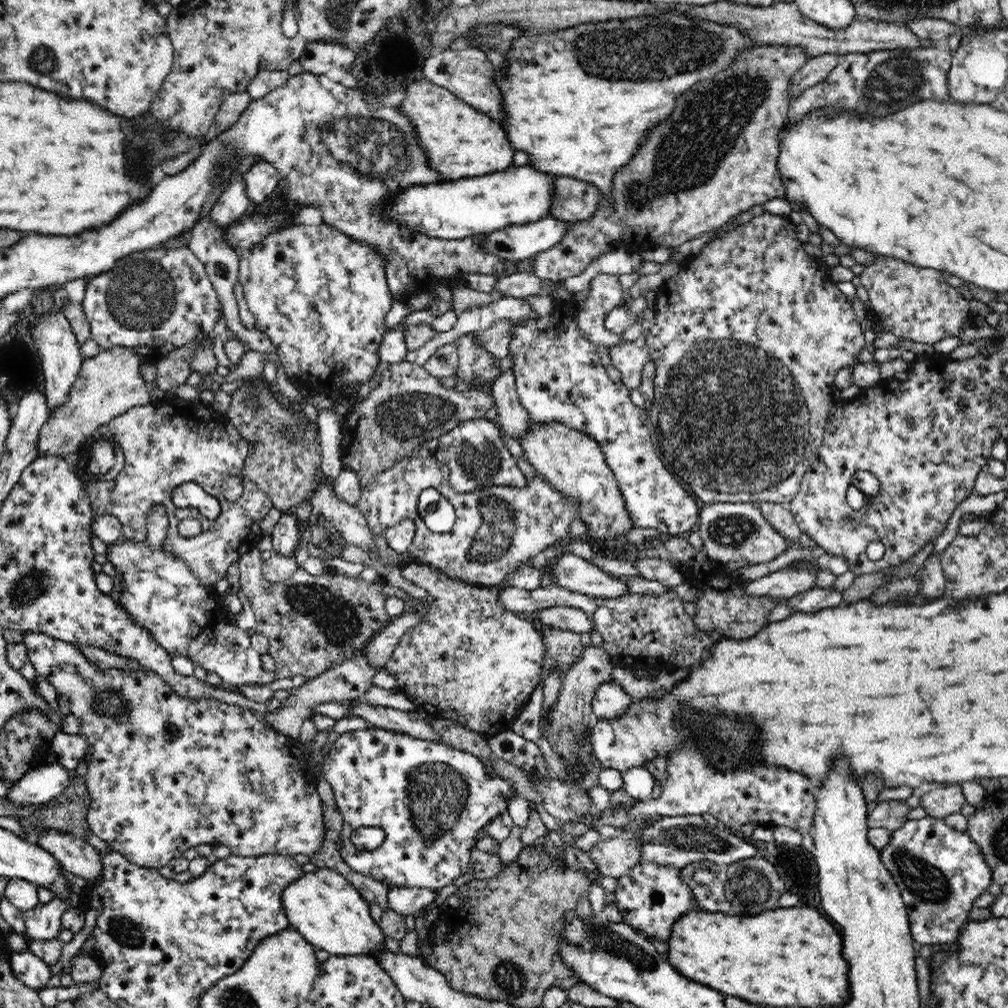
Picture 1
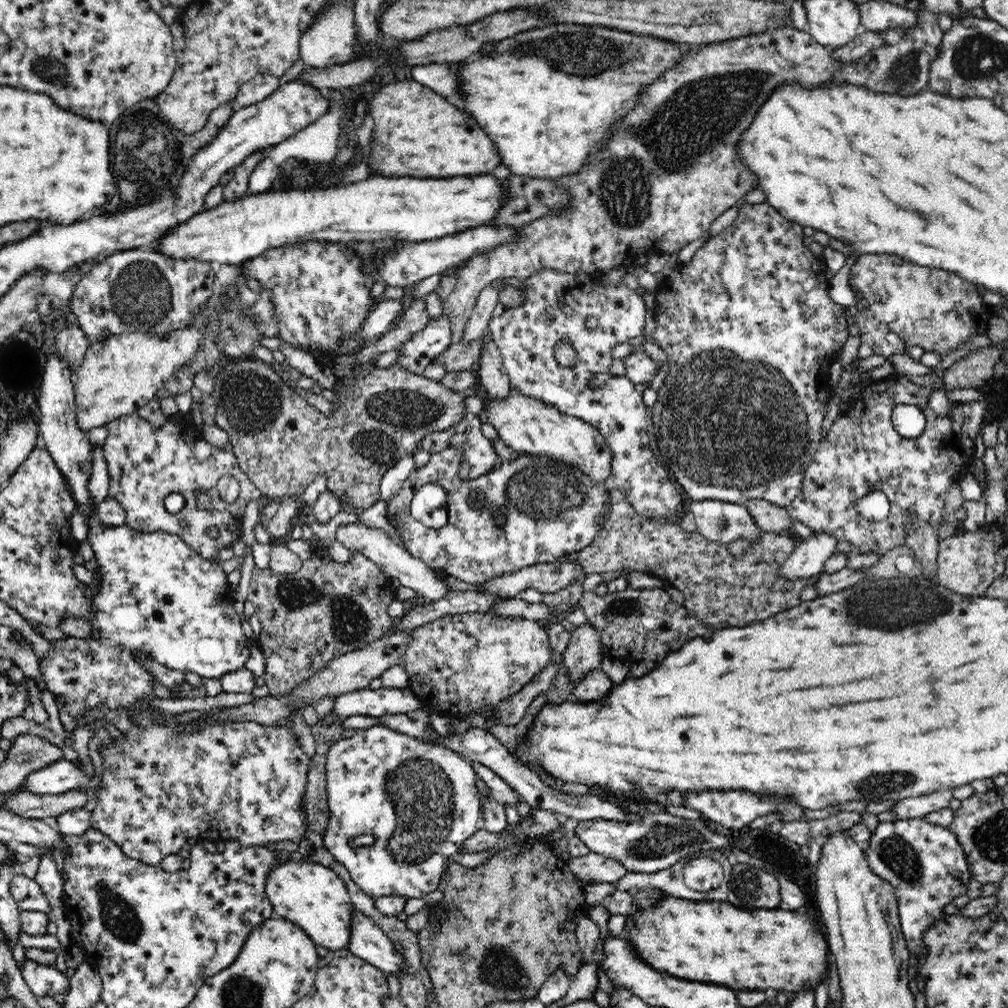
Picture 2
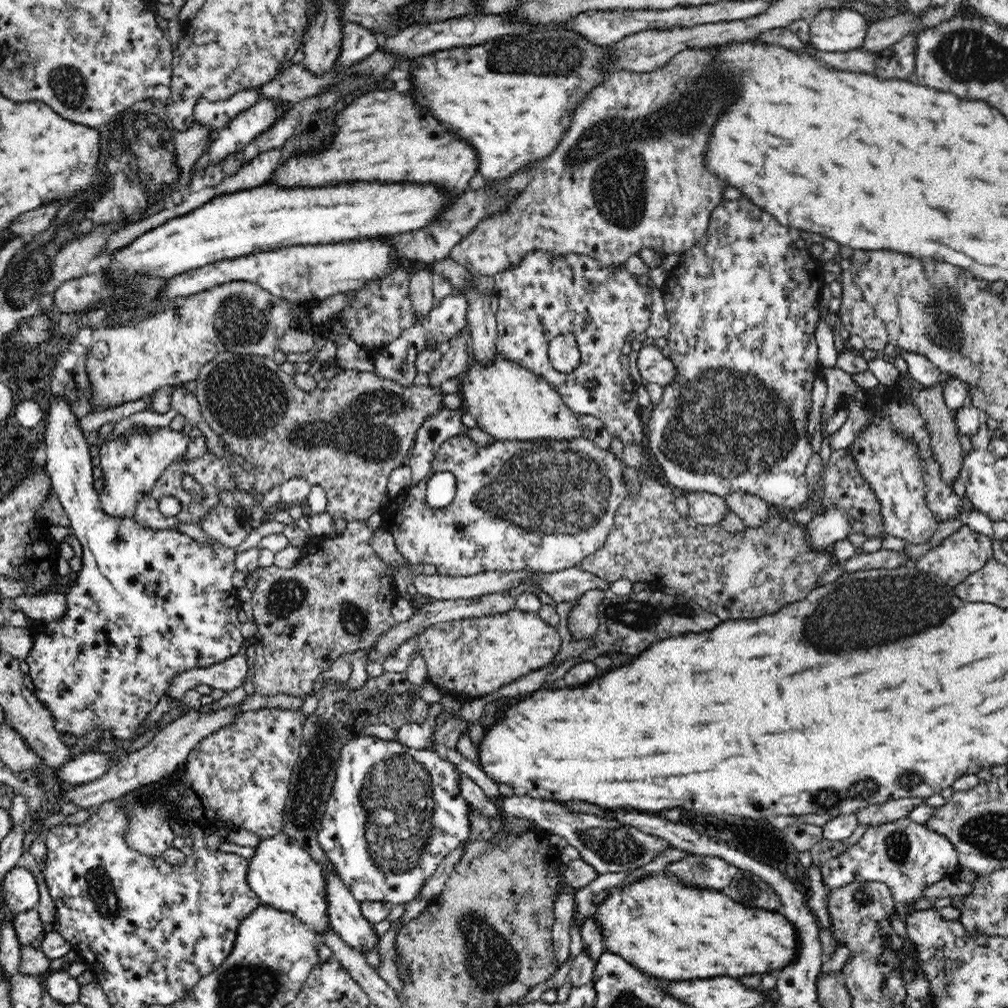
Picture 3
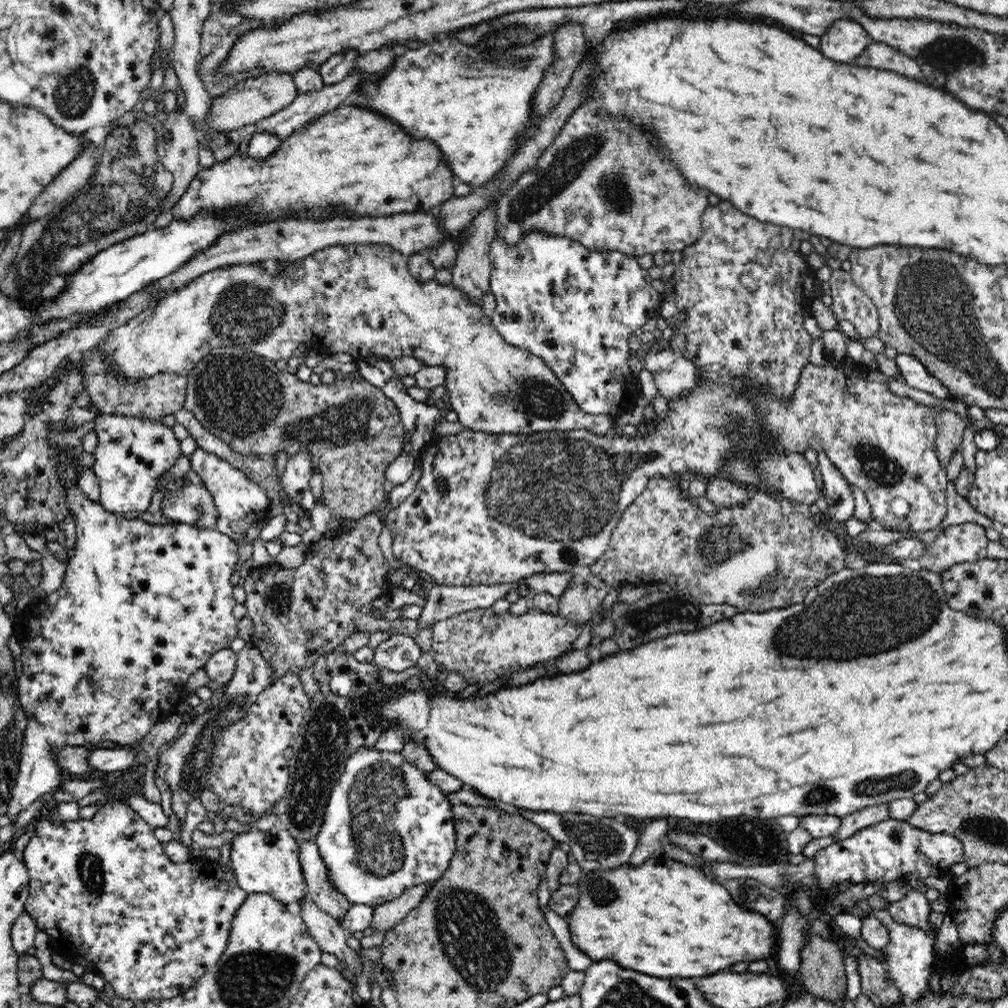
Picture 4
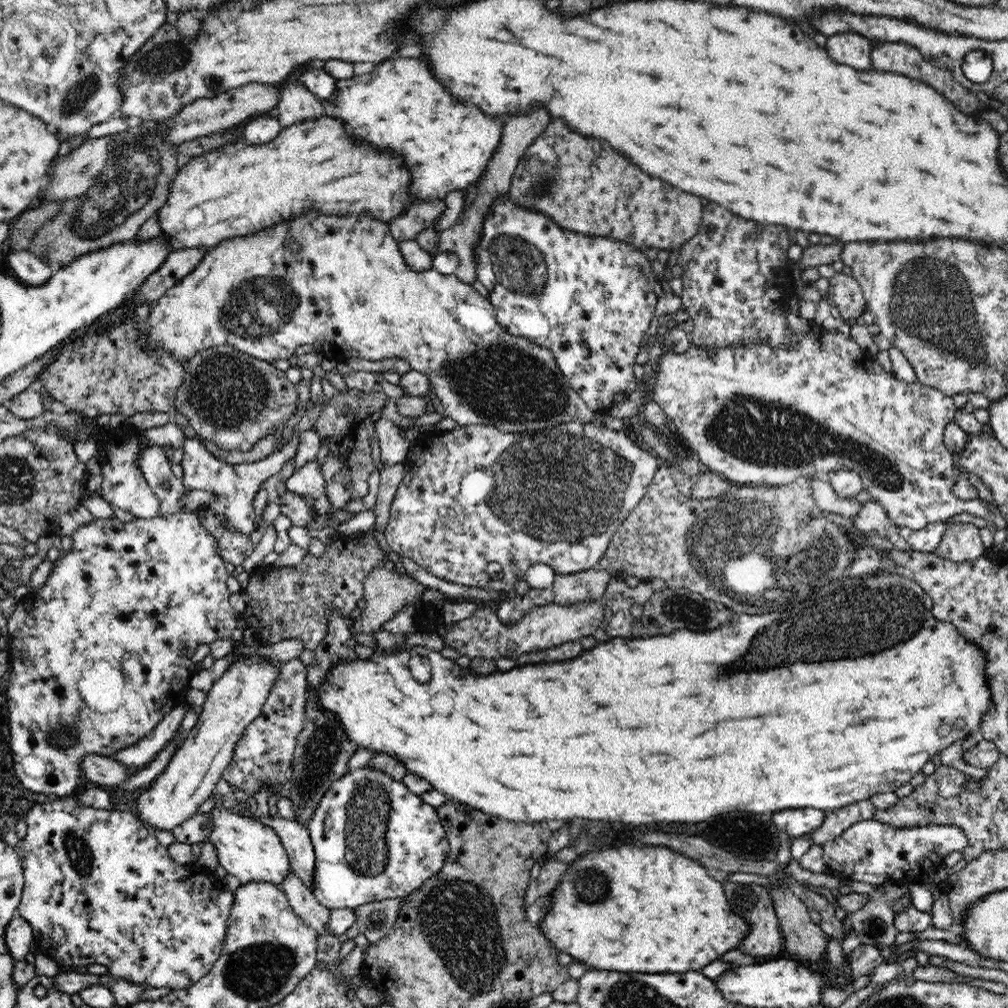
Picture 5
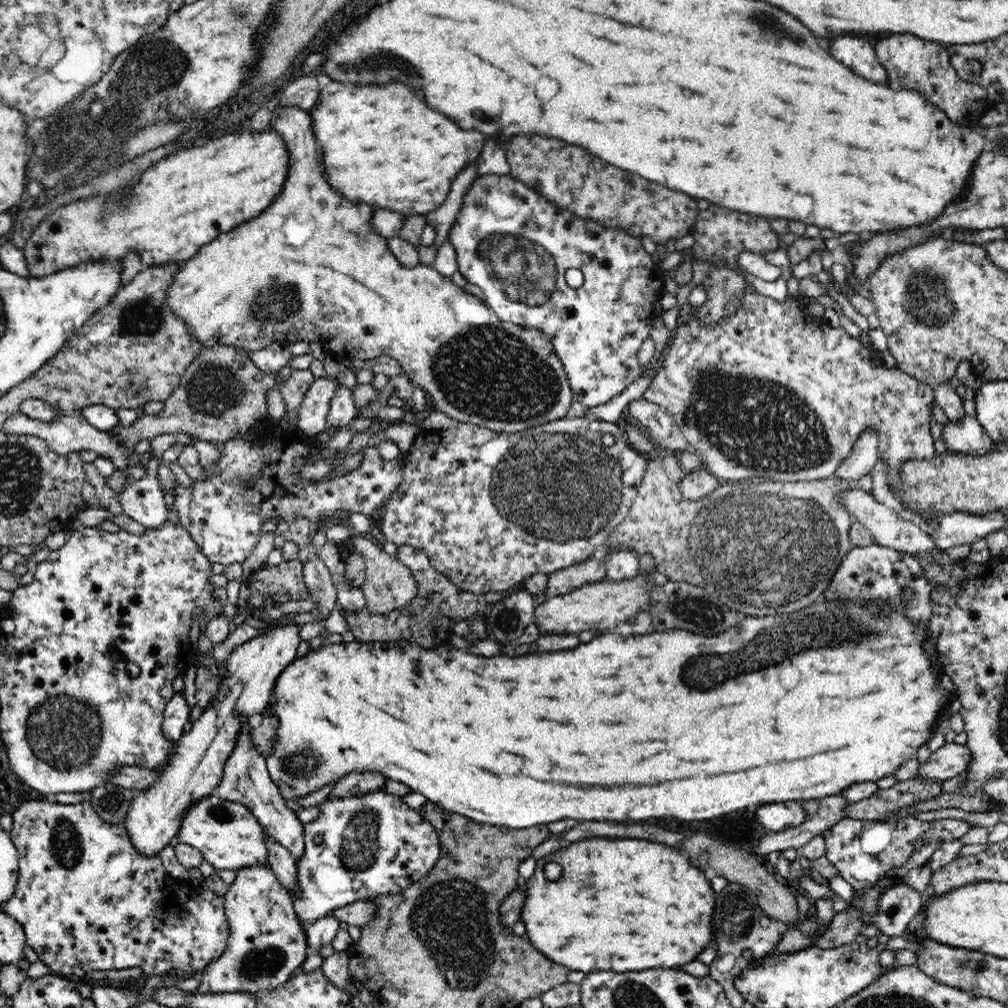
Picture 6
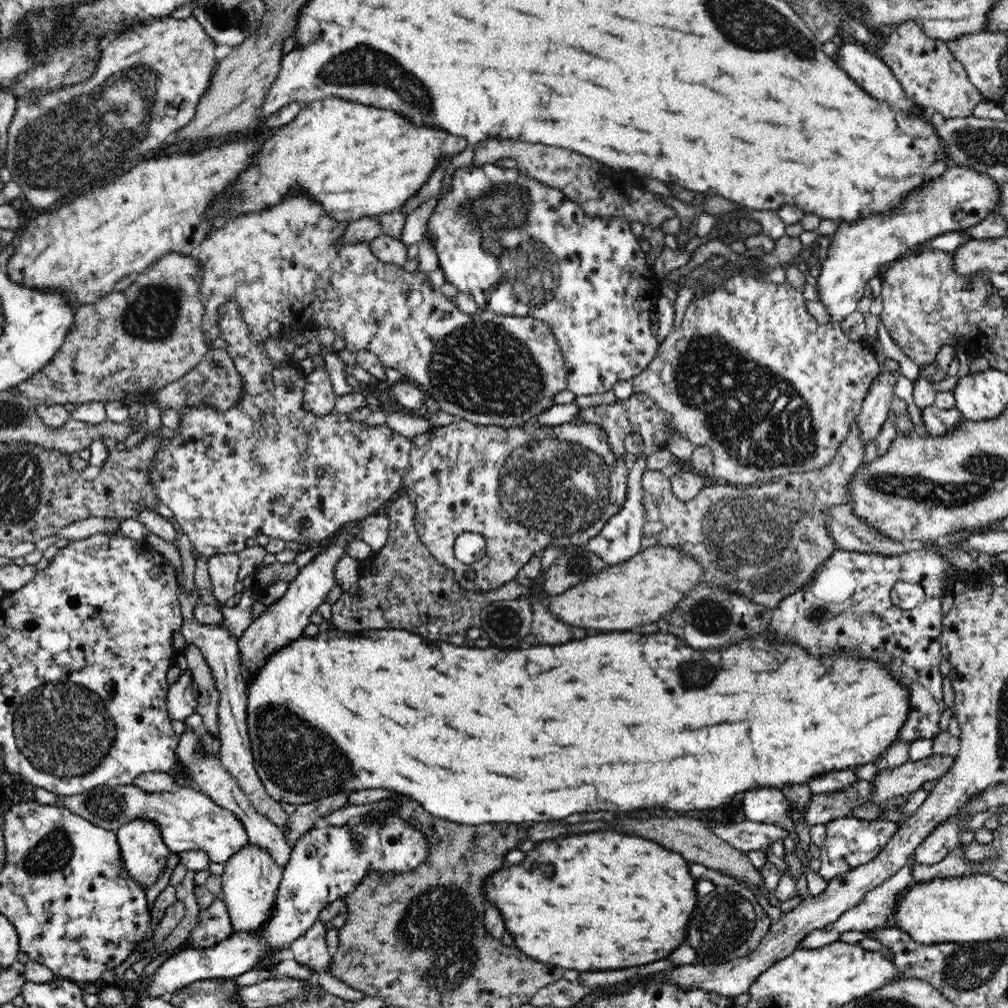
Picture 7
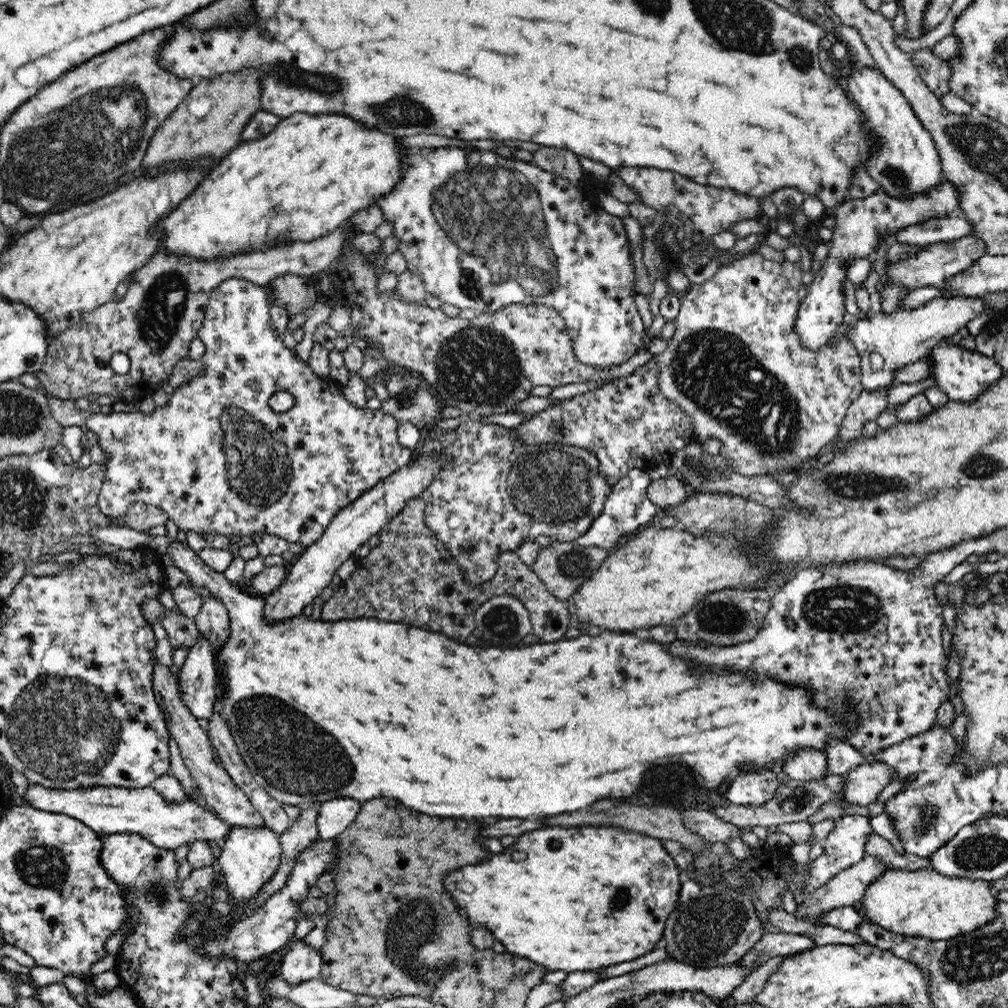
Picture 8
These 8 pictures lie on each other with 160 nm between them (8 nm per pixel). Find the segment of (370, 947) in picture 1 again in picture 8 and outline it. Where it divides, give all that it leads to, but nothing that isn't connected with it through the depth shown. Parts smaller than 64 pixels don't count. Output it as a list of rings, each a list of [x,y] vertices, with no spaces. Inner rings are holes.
[[[30,783],[26,790],[26,802],[34,808],[48,812],[64,813],[82,820],[101,836],[112,833],[140,833],[151,841],[152,845],[166,851],[175,851],[182,845],[204,842],[216,850],[221,848],[228,836],[231,825],[222,817],[215,817],[206,811],[198,796],[186,797],[180,801],[168,801],[151,786],[147,788],[94,787],[72,791],[48,789]]]

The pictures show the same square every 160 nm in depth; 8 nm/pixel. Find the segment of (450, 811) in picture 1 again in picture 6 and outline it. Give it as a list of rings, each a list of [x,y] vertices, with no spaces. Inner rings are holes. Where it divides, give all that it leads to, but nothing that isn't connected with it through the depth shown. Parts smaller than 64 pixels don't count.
[[[382,788],[378,791],[364,793],[362,796],[352,798],[343,797],[332,800],[327,798],[327,800],[318,805],[318,807],[321,809],[319,817],[303,826],[306,852],[304,852],[304,858],[297,862],[297,890],[299,890],[299,895],[291,896],[296,916],[299,920],[302,920],[302,923],[314,922],[314,920],[330,915],[336,908],[342,908],[356,901],[368,901],[382,895],[398,895],[399,892],[404,890],[409,884],[419,881],[422,876],[427,875],[433,869],[433,866],[438,864],[438,860],[440,856],[442,856],[443,850],[442,847],[440,847],[440,841],[435,828],[427,820],[424,820],[418,811],[408,807],[408,805],[402,801],[402,797],[384,793]]]

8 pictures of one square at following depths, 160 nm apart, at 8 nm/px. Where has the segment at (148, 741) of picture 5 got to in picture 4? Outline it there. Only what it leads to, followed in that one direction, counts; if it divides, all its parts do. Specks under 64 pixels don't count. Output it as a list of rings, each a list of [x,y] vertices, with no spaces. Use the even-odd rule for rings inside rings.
[[[128,745],[124,748],[96,749],[90,752],[88,765],[96,772],[114,775],[117,771],[127,770],[132,767],[138,751],[141,750],[129,748]]]

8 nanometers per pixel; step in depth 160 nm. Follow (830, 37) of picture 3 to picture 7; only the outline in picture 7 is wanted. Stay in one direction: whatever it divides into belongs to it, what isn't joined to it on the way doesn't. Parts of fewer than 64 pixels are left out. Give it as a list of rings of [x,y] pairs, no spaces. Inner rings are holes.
[[[845,43],[840,48],[831,49],[832,56],[840,68],[856,81],[864,84],[868,92],[876,92],[880,100],[888,100],[900,111],[913,111],[916,106],[906,97],[906,92],[893,70],[882,64],[878,57],[870,54],[862,43]]]

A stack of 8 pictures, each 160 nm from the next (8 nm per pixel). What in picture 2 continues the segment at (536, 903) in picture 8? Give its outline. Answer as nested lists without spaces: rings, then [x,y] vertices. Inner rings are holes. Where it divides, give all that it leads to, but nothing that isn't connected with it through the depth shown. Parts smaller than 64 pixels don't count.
[[[668,895],[658,906],[652,906],[650,910],[638,908],[633,915],[627,916],[625,929],[628,941],[634,943],[643,960],[652,964],[654,969],[660,968],[660,972],[668,972],[670,976],[680,976],[690,981],[724,984],[730,988],[786,990],[786,994],[792,996],[800,995],[800,988],[818,986],[826,972],[824,935],[820,933],[816,920],[810,922],[804,918],[807,917],[792,910],[788,912],[778,908],[748,912],[735,907],[728,900],[696,901]]]

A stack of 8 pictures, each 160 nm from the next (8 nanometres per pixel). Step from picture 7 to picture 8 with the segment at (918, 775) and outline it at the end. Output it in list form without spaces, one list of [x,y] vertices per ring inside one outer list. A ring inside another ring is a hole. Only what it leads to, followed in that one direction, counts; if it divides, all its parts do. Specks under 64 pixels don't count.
[[[864,762],[857,764],[854,768],[846,772],[846,778],[844,781],[847,783],[844,784],[842,788],[842,793],[844,793],[843,798],[850,802],[850,804],[859,804],[860,806],[867,806],[871,802],[874,803],[874,800],[878,795],[893,781],[896,781],[896,772],[891,770],[886,763],[877,762]]]

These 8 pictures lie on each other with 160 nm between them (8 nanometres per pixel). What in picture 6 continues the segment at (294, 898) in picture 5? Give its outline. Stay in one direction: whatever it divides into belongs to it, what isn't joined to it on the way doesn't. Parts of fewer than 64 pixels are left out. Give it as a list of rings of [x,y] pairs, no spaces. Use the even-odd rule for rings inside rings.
[[[266,834],[266,847],[268,847],[268,863],[270,868],[276,875],[278,882],[284,887],[290,896],[299,895],[297,890],[297,860],[292,857],[292,854],[276,842],[276,839]]]

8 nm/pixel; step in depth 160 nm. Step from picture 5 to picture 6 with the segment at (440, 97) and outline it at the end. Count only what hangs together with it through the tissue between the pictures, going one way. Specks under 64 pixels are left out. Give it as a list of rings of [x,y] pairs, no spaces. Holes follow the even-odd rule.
[[[330,81],[320,89],[319,97],[309,112],[314,119],[315,141],[319,147],[319,155],[324,153],[324,160],[319,158],[320,164],[324,163],[322,172],[332,172],[332,176],[328,176],[328,184],[332,184],[332,188],[336,188],[336,192],[340,192],[340,196],[348,196],[348,200],[363,201],[364,204],[370,204],[374,210],[391,210],[392,212],[401,212],[405,216],[425,215],[428,211],[435,211],[442,206],[451,190],[451,184],[458,178],[460,171],[466,170],[474,160],[481,156],[485,140],[488,137],[480,134],[477,130],[472,130],[472,132],[460,130],[456,126],[456,122],[452,122],[444,114],[428,108],[422,102],[422,96],[414,96],[410,92],[410,88],[400,82],[388,84],[388,86],[374,86],[373,84],[364,86],[363,83],[354,83],[354,81]]]

